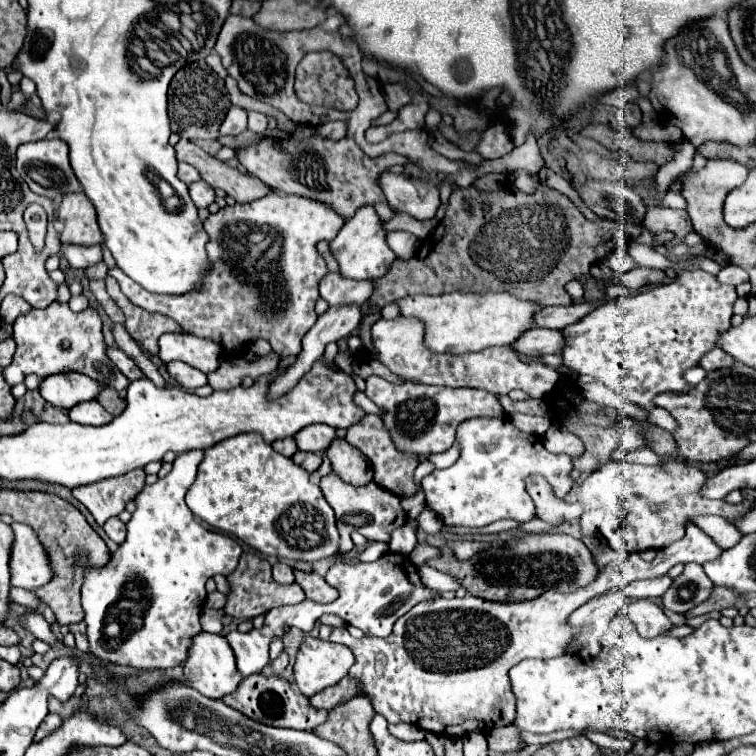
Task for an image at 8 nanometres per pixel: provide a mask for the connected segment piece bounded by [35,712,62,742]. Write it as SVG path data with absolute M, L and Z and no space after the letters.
M47 714L45 716L45 720L41 722L41 726L37 728L37 734L35 734L35 742L39 742L39 738L45 738L45 736L49 736L51 732L55 732L57 730L57 726L61 726L62 718L59 714Z

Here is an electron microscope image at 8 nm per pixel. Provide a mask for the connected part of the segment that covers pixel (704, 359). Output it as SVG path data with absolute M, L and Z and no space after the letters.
M715 346L713 350L709 350L705 356L701 356L699 360L699 366L705 368L705 370L717 370L717 368L723 368L723 366L731 366L735 360L727 356L725 350L721 350L719 346Z

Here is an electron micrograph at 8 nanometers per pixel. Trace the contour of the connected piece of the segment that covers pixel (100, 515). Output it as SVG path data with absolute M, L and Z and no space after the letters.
M137 468L137 472L129 472L113 480L73 488L73 496L87 506L97 524L105 524L109 518L119 516L125 510L125 504L143 490L145 476L145 470Z

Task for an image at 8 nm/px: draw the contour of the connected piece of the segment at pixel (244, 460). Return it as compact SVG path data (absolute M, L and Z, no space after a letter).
M257 434L233 436L205 450L197 470L197 478L189 488L185 500L195 516L227 534L237 536L239 540L243 540L245 544L249 544L265 556L315 562L337 554L339 532L335 526L335 514L333 508L327 504L321 488L309 480L307 470L293 464L291 458L285 458L279 452L275 452Z

